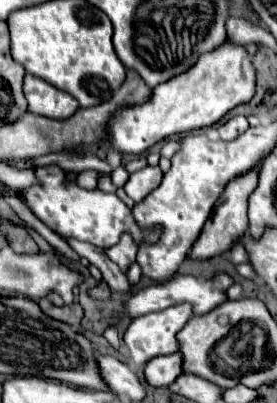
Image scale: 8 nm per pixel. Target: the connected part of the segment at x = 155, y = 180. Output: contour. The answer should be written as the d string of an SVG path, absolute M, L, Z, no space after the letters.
M145 166L143 170L137 170L129 176L129 182L125 184L125 192L129 198L133 198L135 202L141 202L143 198L147 198L161 182L161 168L159 166Z

